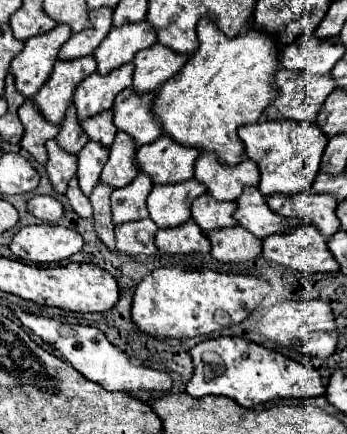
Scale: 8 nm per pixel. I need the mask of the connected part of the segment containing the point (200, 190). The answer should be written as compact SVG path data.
M196 179L176 185L154 185L148 195L150 219L160 229L172 229L190 221L190 205L198 195L204 195L206 187Z

